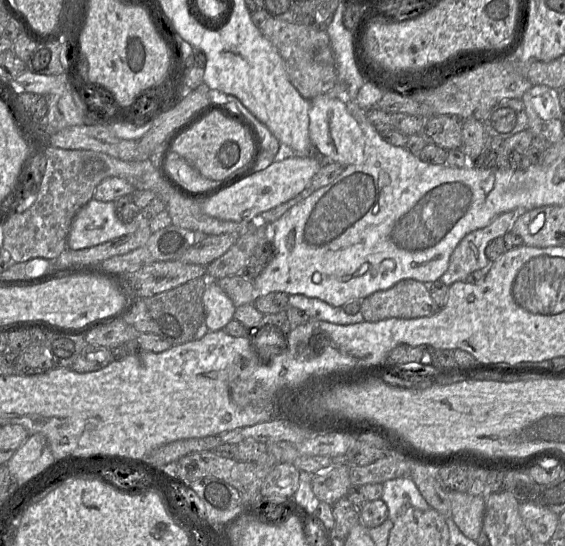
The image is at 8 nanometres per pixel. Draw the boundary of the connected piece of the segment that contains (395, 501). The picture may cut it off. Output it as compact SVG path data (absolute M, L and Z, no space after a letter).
M396 478L382 484L381 500L387 506L387 518L394 522L405 506L412 506L420 510L429 507L420 494L417 486L410 478Z

